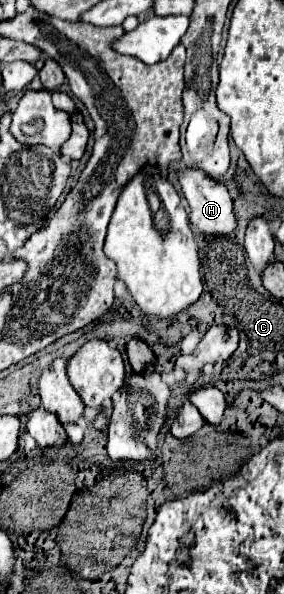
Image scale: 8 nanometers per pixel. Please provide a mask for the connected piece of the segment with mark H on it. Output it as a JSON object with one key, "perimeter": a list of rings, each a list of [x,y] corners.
{"perimeter":[[[181,168],[181,170],[177,170],[177,176],[179,176],[183,196],[191,208],[189,218],[197,230],[201,230],[205,234],[229,234],[235,230],[237,222],[233,216],[233,200],[231,200],[227,186],[223,182],[213,180],[211,176],[207,176],[199,168]]]}

